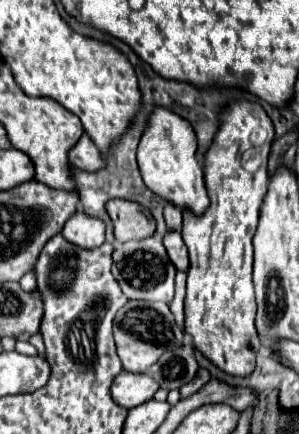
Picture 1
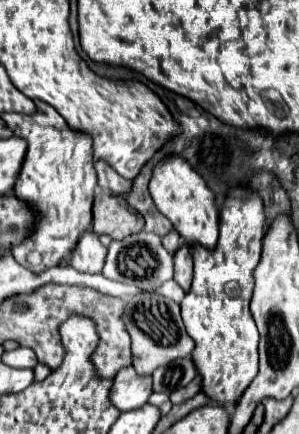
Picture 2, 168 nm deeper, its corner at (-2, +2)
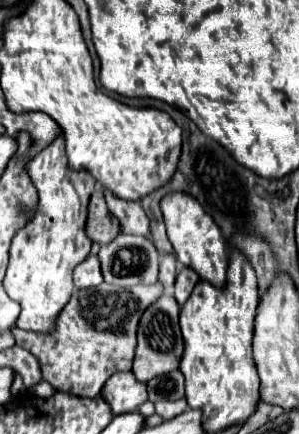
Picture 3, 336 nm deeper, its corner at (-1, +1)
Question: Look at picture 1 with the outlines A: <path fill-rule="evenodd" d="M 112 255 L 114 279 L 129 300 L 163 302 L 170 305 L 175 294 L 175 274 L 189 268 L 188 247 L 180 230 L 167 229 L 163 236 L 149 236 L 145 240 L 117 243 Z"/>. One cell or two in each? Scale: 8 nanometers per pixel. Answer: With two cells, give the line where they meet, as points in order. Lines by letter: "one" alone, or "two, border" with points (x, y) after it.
A: two, border (162, 236), (167, 256), (177, 270)

